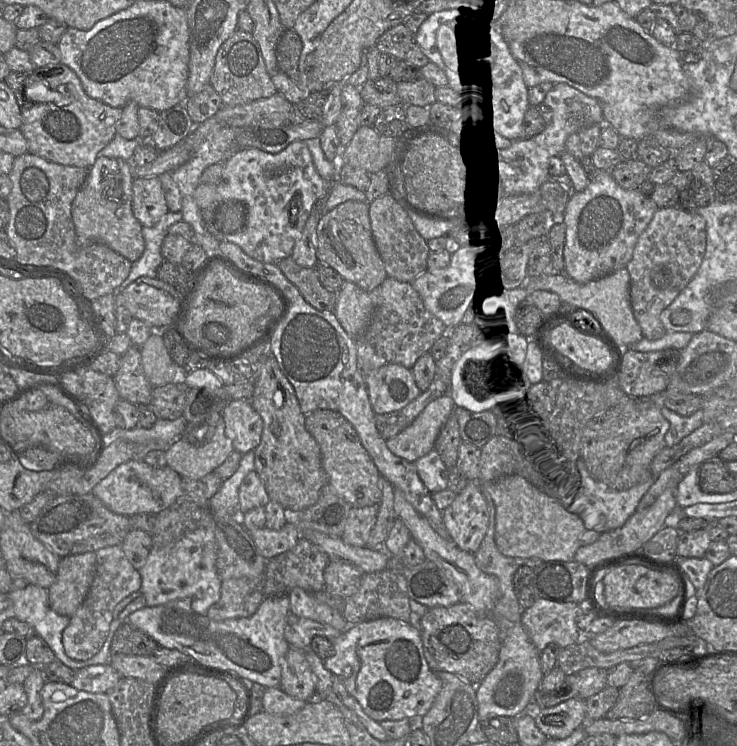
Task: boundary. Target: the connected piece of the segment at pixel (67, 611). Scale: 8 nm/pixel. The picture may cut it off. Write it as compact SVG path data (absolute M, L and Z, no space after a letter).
M95 552L61 558L55 581L47 589L49 608L59 615L72 616L90 589L95 569Z

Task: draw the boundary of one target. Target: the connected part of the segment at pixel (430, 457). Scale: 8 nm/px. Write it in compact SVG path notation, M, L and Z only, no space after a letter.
M435 449L414 464L421 481L431 494L448 489L449 469Z

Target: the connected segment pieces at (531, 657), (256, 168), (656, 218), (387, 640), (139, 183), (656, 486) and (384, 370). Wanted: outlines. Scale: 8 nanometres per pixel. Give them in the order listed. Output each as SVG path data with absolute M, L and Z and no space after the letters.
M522 623L505 632L498 662L484 680L476 686L480 722L495 716L516 718L522 714L535 697L543 678L540 652L530 641Z
M294 141L275 154L257 148L239 149L224 162L215 197L211 204L202 210L202 219L206 230L219 242L235 243L256 260L276 263L291 256L309 216L315 206L326 198L328 190L329 183L318 174L304 141Z
M681 207L658 208L638 237L626 268L630 275L630 303L643 337L658 340L666 334L659 315L697 272L706 250L706 221Z
M384 617L349 625L332 644L334 654L323 660L325 668L339 678L350 696L377 722L405 718L412 722L419 720L432 707L441 690L441 680L429 668L424 656L420 631L409 623Z
M159 177L135 178L132 211L143 227L153 227L169 212Z
M677 462L654 476L654 483L648 492L642 497L636 511L622 523L609 529L599 531L595 541L589 546L580 546L576 551L574 560L584 564L588 569L597 563L610 560L623 553L635 553L643 551L643 545L660 529L670 523L673 512L677 507L677 486L682 476L677 469Z
M386 364L372 371L365 377L365 384L376 414L402 410L422 393L415 383L412 370L399 364Z

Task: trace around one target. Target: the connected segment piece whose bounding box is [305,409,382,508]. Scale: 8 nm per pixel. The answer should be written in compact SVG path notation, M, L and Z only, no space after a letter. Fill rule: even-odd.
M317 409L306 414L305 426L319 445L328 484L337 494L353 508L378 506L382 499L382 476L351 423L334 410Z

